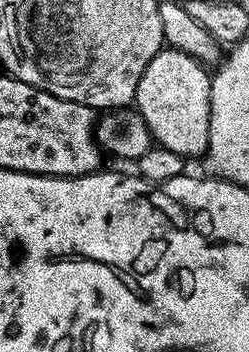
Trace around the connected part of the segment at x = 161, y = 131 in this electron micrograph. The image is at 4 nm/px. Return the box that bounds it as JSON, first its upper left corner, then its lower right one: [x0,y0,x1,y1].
[134,49,211,161]

